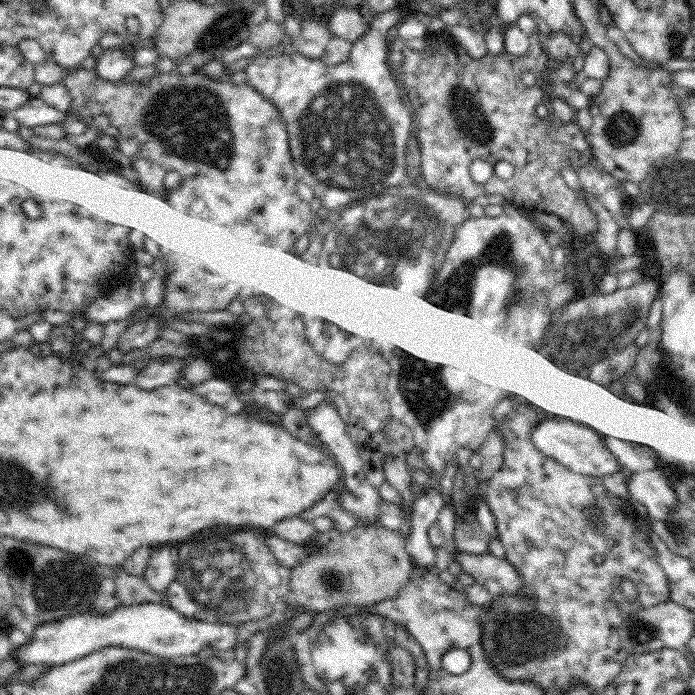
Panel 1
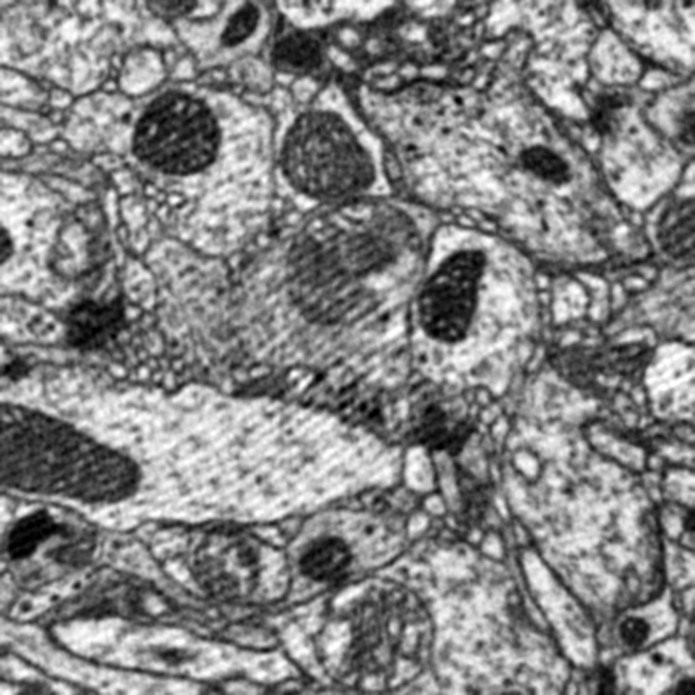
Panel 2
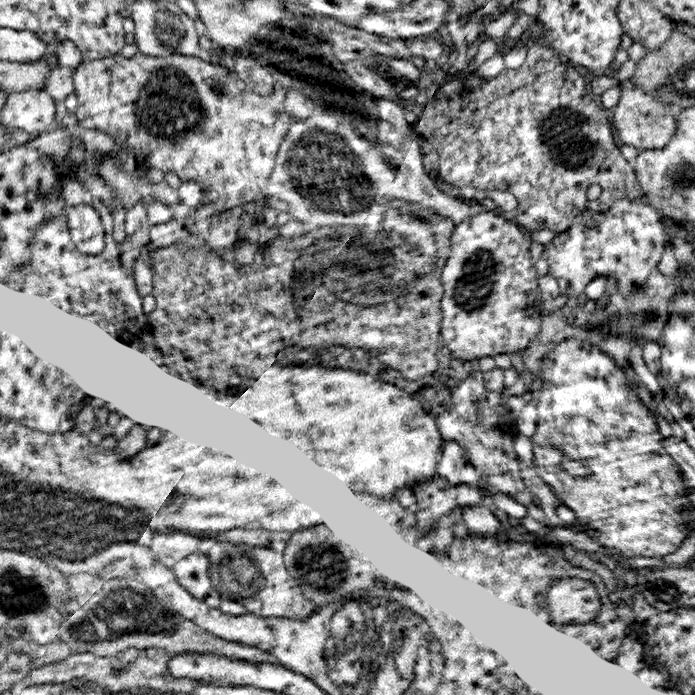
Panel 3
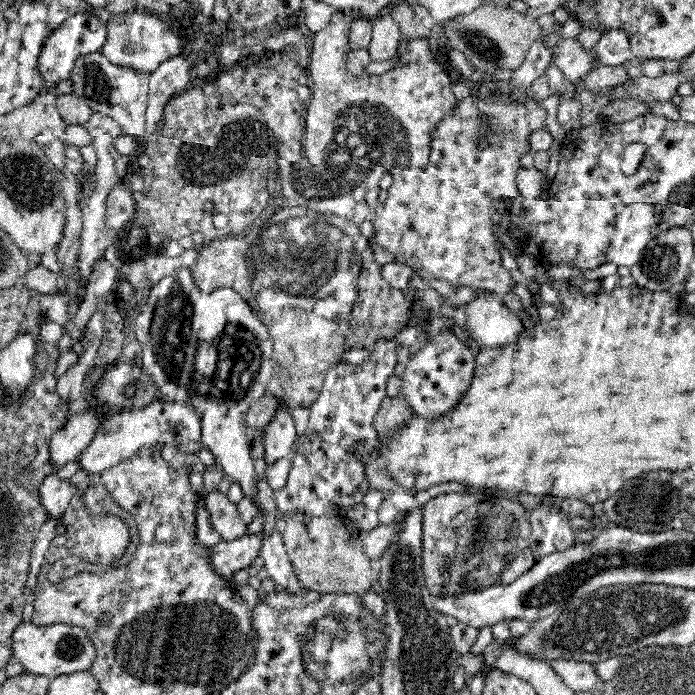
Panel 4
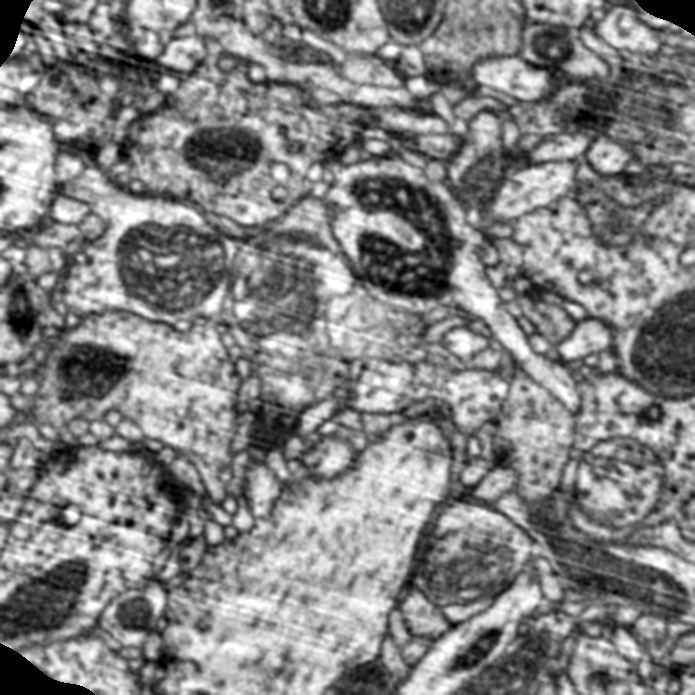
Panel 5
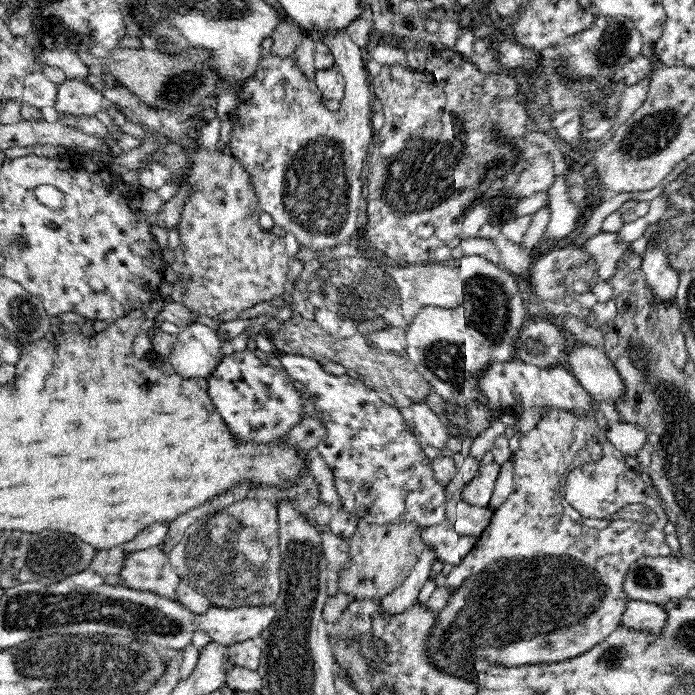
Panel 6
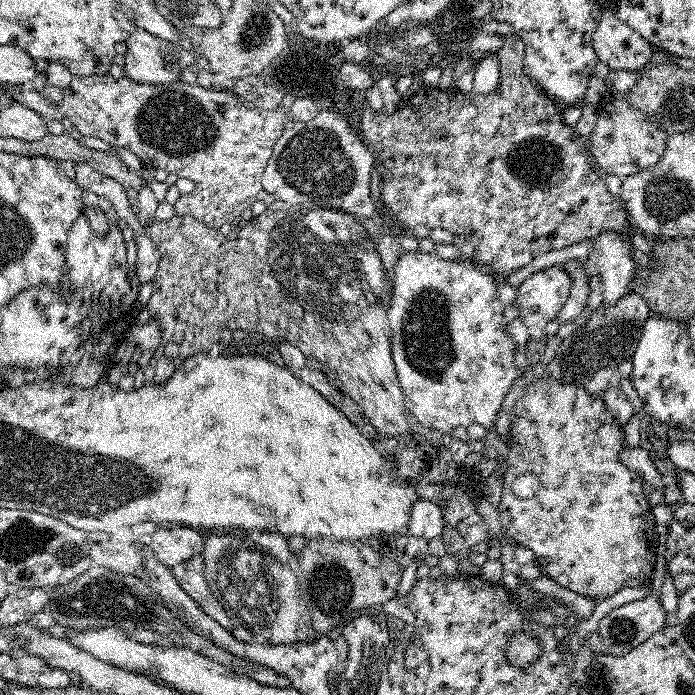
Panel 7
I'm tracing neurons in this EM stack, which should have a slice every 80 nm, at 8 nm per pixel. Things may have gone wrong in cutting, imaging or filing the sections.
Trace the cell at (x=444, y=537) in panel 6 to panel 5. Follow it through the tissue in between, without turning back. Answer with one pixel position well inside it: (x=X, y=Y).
(x=590, y=335)

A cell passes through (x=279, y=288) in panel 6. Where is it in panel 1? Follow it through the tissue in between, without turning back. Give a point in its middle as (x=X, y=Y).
(x=240, y=213)

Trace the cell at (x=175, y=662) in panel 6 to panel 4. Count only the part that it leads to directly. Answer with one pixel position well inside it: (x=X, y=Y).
(x=579, y=677)

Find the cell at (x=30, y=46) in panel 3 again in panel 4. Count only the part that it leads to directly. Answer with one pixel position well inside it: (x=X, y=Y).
(x=664, y=19)

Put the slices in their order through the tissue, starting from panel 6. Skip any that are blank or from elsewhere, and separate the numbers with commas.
6, 4, 5, 1, 2, 7, 3

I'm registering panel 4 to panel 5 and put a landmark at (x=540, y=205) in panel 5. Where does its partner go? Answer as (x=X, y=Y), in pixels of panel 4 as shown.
(x=119, y=460)

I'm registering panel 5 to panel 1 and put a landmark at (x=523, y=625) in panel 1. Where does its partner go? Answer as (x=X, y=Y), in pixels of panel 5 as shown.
(x=661, y=340)

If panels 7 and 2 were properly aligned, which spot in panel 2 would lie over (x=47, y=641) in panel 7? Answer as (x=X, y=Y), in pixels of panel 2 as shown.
(x=50, y=645)

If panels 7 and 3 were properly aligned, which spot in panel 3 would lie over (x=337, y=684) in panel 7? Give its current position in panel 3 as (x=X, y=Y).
(x=332, y=660)

